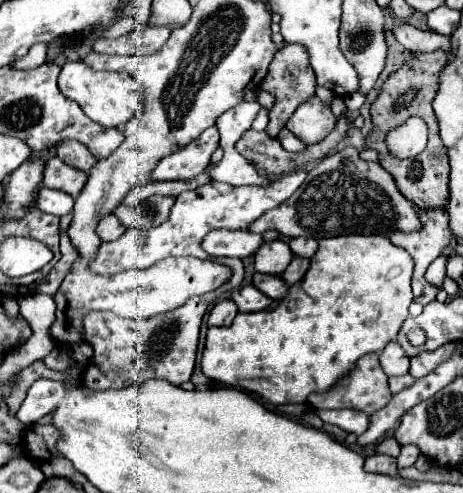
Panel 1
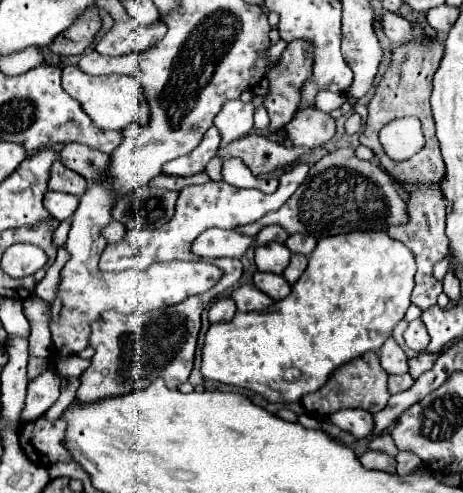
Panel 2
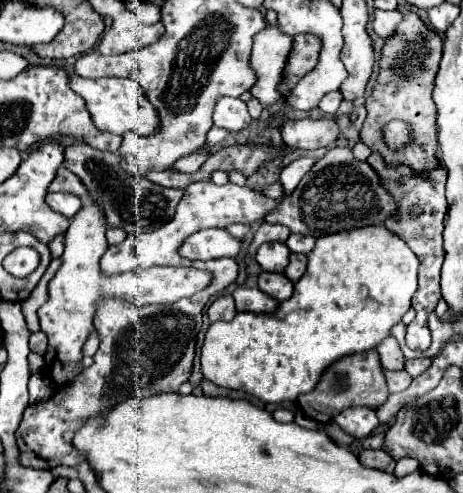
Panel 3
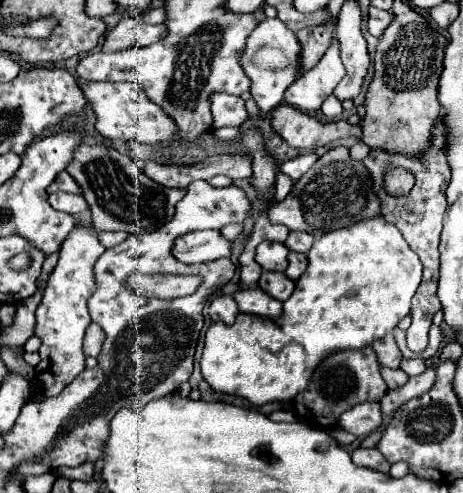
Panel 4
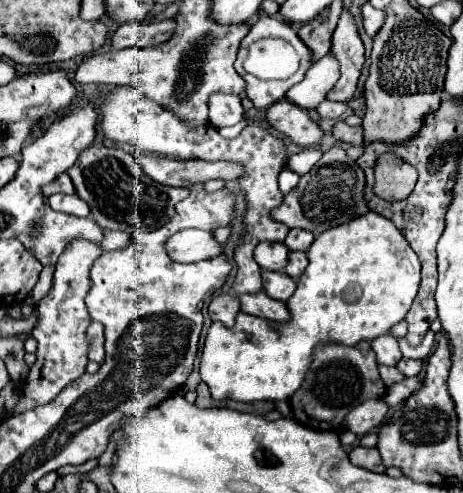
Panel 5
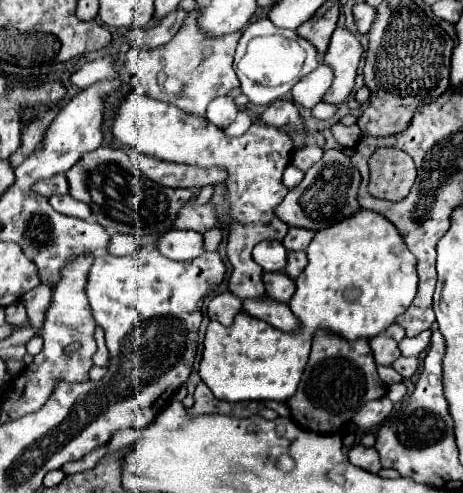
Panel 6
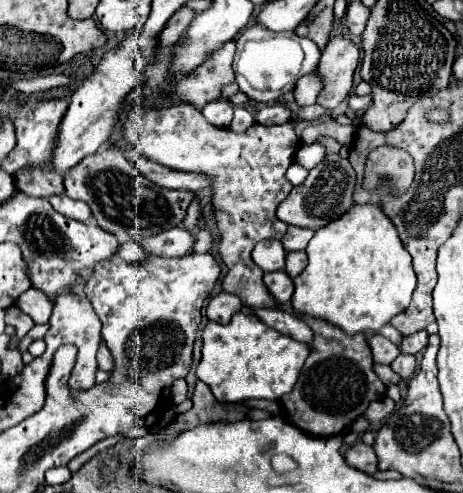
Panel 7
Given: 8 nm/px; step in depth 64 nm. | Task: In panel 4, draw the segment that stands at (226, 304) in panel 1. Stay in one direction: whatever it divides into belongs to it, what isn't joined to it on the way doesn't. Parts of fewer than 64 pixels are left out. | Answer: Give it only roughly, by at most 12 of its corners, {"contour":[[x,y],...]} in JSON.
{"contour":[[218,296],[210,302],[212,322],[232,324],[238,304],[232,296]]}

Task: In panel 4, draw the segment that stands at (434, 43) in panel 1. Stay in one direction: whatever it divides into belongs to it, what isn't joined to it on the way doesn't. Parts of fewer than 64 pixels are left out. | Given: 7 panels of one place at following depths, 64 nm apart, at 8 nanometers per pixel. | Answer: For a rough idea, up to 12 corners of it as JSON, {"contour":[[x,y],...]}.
{"contour":[[368,8],[368,32],[382,36],[392,12]]}

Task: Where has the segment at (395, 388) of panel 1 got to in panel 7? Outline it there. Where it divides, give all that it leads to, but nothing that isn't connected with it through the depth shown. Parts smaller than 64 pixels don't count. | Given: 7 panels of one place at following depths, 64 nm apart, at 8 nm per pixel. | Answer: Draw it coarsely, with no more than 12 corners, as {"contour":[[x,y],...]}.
{"contour":[[374,364],[378,374],[386,386],[400,382],[398,376],[386,364]]}

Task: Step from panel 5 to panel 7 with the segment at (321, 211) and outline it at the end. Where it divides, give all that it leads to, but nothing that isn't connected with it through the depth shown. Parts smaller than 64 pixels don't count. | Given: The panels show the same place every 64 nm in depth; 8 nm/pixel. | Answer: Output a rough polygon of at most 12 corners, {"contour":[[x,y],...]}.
{"contour":[[328,154],[276,210],[282,222],[318,230],[352,202],[356,174]]}

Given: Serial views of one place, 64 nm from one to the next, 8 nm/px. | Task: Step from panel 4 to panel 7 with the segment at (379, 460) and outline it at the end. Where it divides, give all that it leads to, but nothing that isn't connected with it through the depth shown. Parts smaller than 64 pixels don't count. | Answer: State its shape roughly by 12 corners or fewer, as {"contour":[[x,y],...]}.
{"contour":[[358,442],[348,448],[346,464],[374,474],[378,470],[372,446]]}

